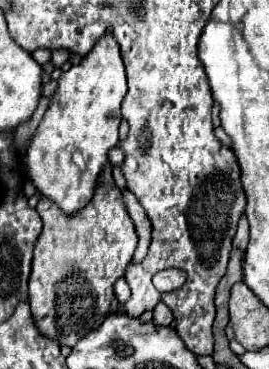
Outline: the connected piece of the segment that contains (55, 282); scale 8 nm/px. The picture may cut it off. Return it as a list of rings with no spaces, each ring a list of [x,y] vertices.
[[[105,166],[99,174],[97,188],[93,194],[93,200],[75,216],[65,216],[59,212],[59,208],[49,202],[49,198],[41,196],[37,204],[37,212],[43,220],[43,232],[35,242],[33,252],[33,270],[29,276],[29,304],[31,314],[35,318],[37,328],[47,338],[57,340],[61,346],[73,346],[77,340],[81,340],[89,330],[95,330],[107,314],[111,314],[111,306],[115,300],[113,284],[125,276],[127,266],[131,264],[135,246],[137,246],[137,234],[133,228],[133,222],[125,210],[125,204],[121,200],[121,190],[113,182],[111,166]]]

